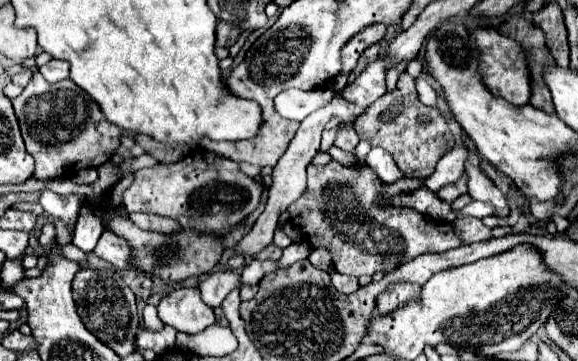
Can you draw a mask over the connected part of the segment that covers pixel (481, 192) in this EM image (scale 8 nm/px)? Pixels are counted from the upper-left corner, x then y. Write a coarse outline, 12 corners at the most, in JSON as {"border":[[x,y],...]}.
{"border":[[466,160],[468,194],[508,216],[506,196],[478,166]]}

